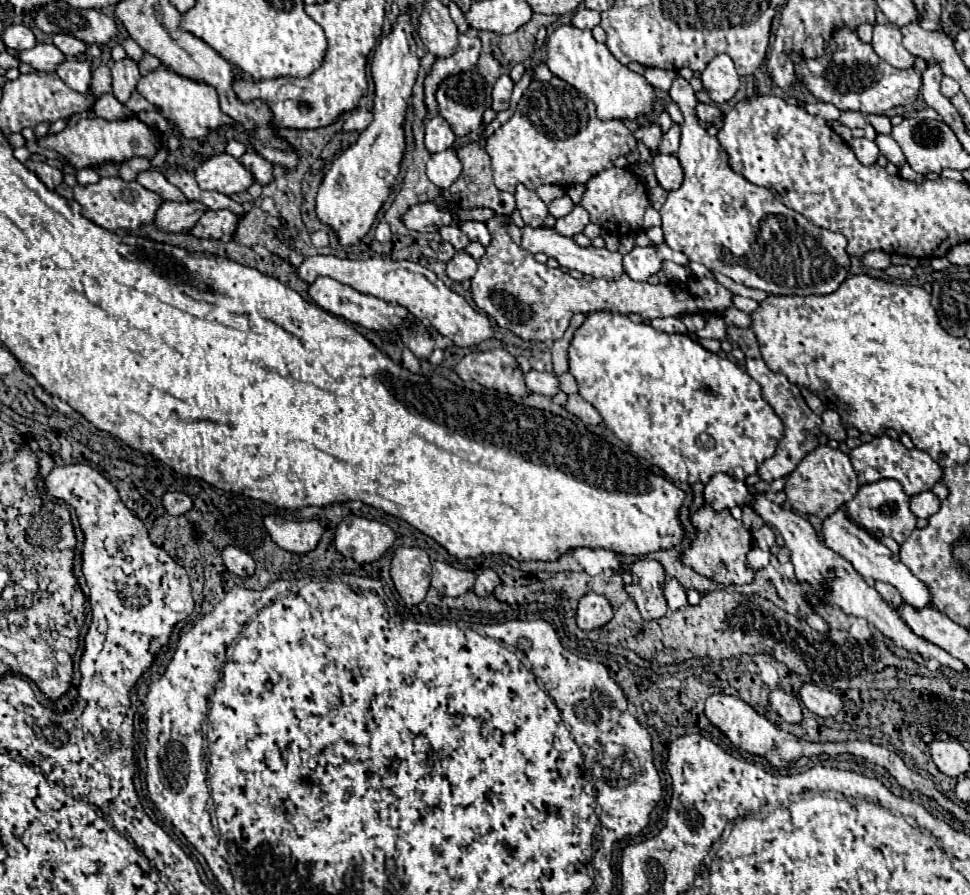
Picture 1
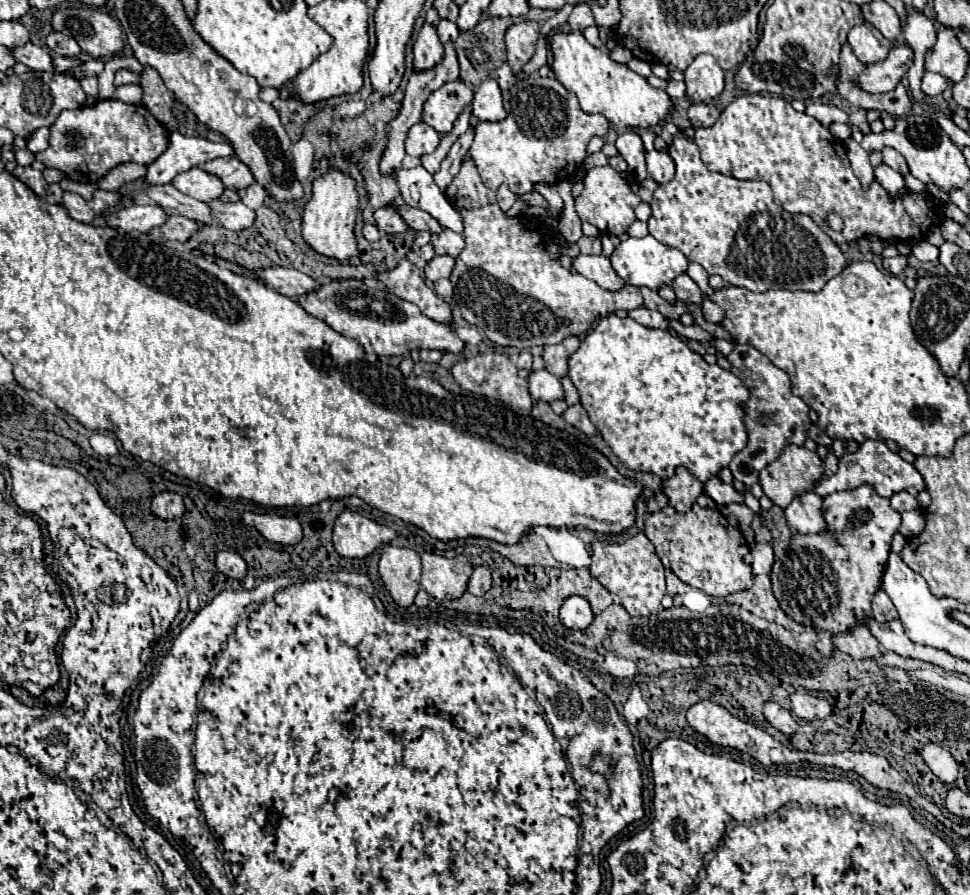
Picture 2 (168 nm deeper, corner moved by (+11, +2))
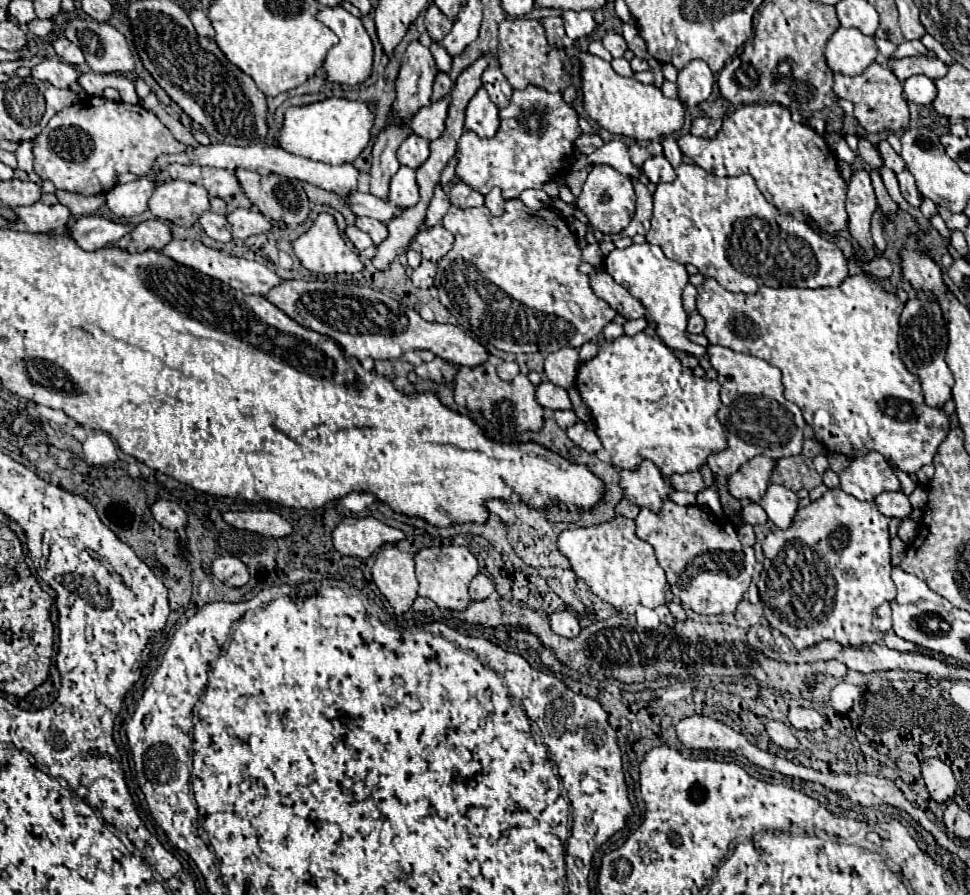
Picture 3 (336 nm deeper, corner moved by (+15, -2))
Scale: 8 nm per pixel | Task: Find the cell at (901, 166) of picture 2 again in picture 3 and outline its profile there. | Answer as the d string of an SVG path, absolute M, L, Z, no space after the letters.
M903 171L903 173L897 175L897 179L899 179L899 185L901 185L901 195L903 195L903 199L905 199L911 207L919 209L919 205L921 205L921 201L923 201L923 195L917 191L917 185L915 185L913 175L911 175L909 171Z

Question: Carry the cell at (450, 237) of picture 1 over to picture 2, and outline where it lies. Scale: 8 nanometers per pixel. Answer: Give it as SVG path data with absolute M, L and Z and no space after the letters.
M403 201L393 203L393 207L401 213L401 217L403 217L403 219L409 223L409 227L415 229L415 231L429 231L431 235L435 235L437 231L443 231L441 225L439 225L429 213L425 213L425 211L421 211L421 209L413 209L413 207L405 205Z

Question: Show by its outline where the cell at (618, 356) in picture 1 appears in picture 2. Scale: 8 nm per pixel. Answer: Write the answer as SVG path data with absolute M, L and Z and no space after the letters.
M615 313L599 319L585 335L585 339L581 341L579 349L569 355L567 359L569 363L569 371L567 377L573 381L575 389L579 391L581 397L581 405L587 409L589 417L593 419L593 425L599 429L599 433L603 435L603 439L607 441L607 445L613 449L613 453L625 463L625 467L633 469L633 471L647 471L653 475L659 475L661 479L669 479L675 475L675 469L685 465L697 479L701 479L705 483L705 479L711 479L713 475L719 475L719 471L723 467L729 467L733 455L737 455L741 449L745 449L745 443L749 441L749 433L745 431L745 403L749 401L749 389L745 387L745 383L741 383L739 377L735 377L731 371L721 369L719 365L709 365L701 355L697 355L695 351L691 351L687 347L687 343L683 343L679 337L671 335L669 331L659 331L659 329L649 329L645 325L639 325L633 319L619 319Z

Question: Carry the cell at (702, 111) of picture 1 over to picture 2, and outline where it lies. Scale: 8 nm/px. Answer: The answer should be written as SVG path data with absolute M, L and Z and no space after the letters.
M693 103L689 107L689 121L693 123L695 129L699 127L711 127L717 117L719 117L719 109L713 103Z

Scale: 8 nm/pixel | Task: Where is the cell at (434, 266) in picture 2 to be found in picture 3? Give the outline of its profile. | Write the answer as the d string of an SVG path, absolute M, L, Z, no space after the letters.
M423 259L423 261L421 261L421 265L419 265L419 267L413 271L413 275L411 275L413 285L415 285L415 287L419 287L419 289L429 289L429 287L433 287L435 269L437 269L437 265L435 265L435 263L431 263L431 261Z

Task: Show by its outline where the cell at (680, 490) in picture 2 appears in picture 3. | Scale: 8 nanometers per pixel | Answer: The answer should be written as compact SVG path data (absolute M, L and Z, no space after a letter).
M649 461L639 463L637 471L619 471L619 483L623 489L623 497L635 503L637 507L647 507L651 511L661 509L661 501L673 491L667 485L665 475Z

